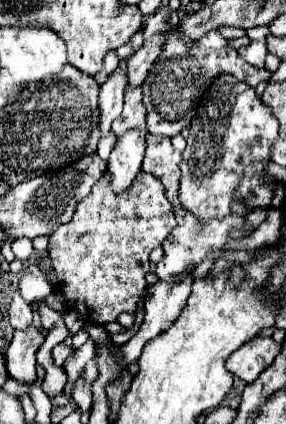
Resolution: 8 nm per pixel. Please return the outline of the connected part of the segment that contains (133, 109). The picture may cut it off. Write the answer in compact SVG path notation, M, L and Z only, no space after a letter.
M127 87L125 91L125 107L121 117L113 121L113 133L121 137L129 129L139 129L141 133L147 133L145 127L145 107L143 107L143 91L141 87Z

